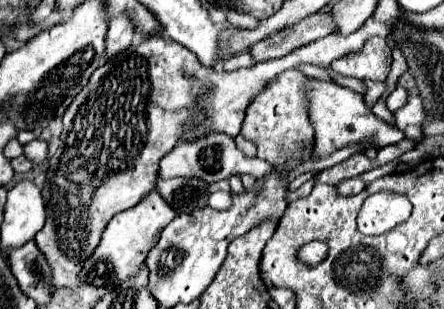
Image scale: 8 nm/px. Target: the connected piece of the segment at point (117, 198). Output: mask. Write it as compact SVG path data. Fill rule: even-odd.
M369 17L349 35L337 31L321 41L303 45L281 59L263 61L255 67L231 73L221 71L221 75L203 69L195 53L159 33L145 37L137 47L109 57L95 69L89 85L67 107L59 149L49 159L49 181L45 181L43 187L47 221L35 235L35 243L39 243L39 249L45 253L53 269L55 287L69 291L77 289L79 271L99 245L111 217L133 207L143 193L155 189L159 159L179 143L181 125L195 123L199 125L199 131L213 127L217 133L235 137L255 95L283 71L297 69L303 63L329 67L335 59L361 51L371 37L391 39L393 33L395 21L381 23L375 17ZM187 75L195 77L195 81L189 81ZM209 85L215 85L211 97L197 99L201 91L209 91Z

